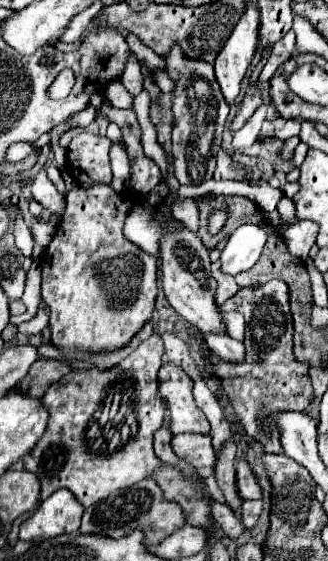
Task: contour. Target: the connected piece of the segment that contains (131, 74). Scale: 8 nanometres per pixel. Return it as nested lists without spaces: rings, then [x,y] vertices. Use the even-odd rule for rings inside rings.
[[[130,52],[125,70],[121,76],[121,83],[127,91],[136,97],[143,90],[143,75],[136,56]]]

